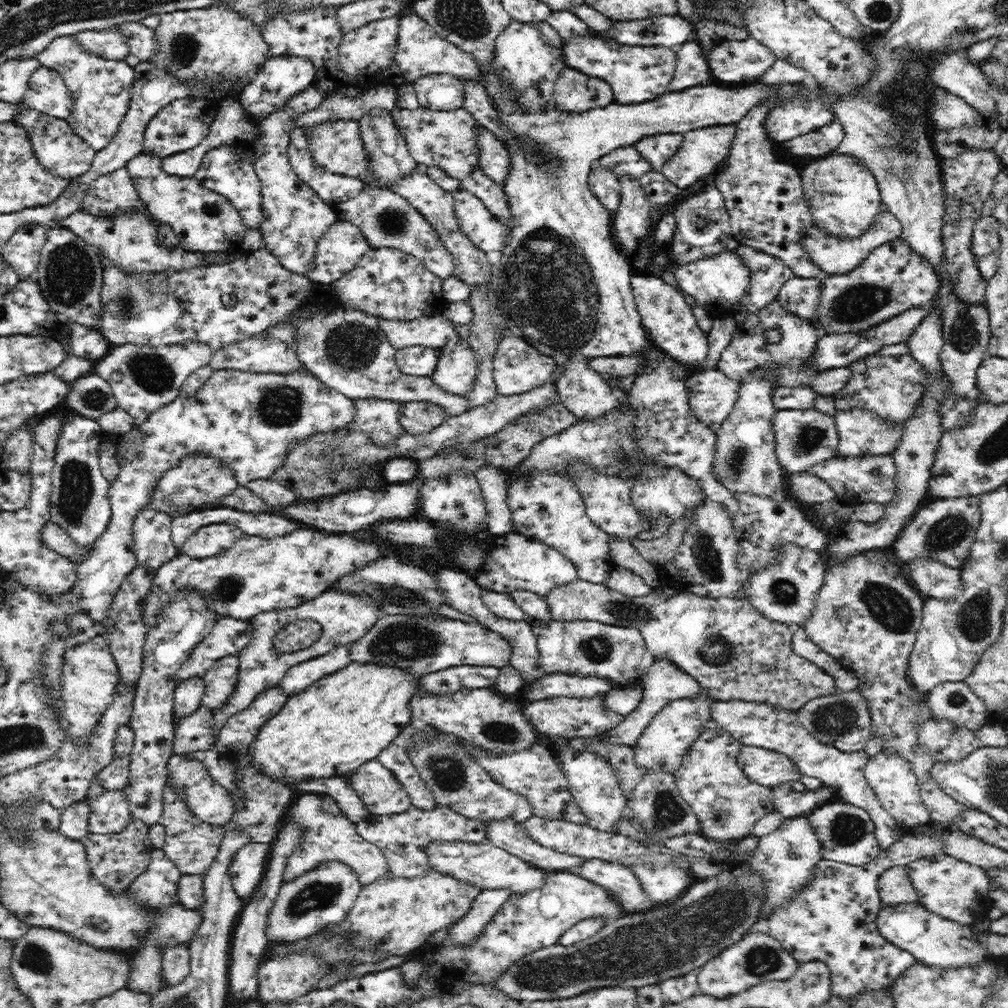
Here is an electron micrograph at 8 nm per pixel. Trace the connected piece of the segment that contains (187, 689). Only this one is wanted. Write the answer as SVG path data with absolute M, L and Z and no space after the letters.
M192 678L177 684L173 694L174 727L181 719L198 713L204 704L205 688L201 678Z

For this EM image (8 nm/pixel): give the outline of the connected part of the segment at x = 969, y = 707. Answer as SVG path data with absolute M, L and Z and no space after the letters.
M944 681L927 693L936 718L948 718L978 730L989 719L989 712L965 681Z

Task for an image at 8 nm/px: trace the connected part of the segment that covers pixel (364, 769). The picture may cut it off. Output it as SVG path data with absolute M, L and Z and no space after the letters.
M377 759L360 766L347 780L368 813L395 815L413 805L402 784Z

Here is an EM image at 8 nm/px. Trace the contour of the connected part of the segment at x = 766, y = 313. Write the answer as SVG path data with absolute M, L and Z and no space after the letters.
M772 300L768 302L764 308L758 312L748 315L744 325L738 326L732 333L728 346L721 352L720 361L718 364L719 370L728 378L740 380L758 366L777 366L779 370L780 385L808 385L809 378L812 378L816 373L802 373L800 368L804 366L804 360L808 360L809 354L815 347L818 334L821 329L817 324L813 324L808 319L800 318L800 315L794 314L787 310L780 300Z

